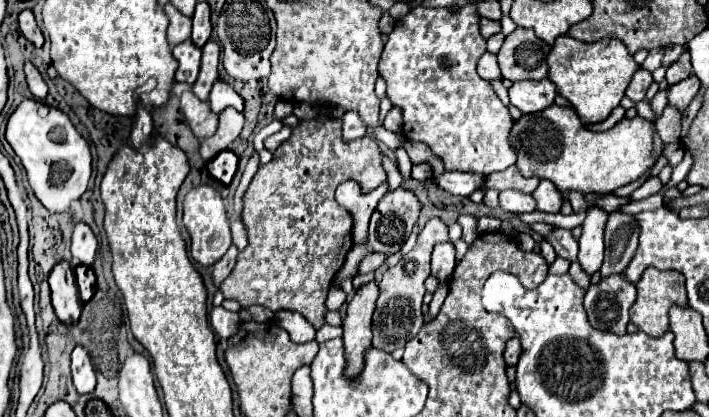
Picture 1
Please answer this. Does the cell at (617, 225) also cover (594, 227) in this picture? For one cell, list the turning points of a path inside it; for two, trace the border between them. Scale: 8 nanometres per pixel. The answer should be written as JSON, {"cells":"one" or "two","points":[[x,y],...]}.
{"cells":"two","points":[[600,271],[605,256],[605,225],[607,224],[609,213]]}

